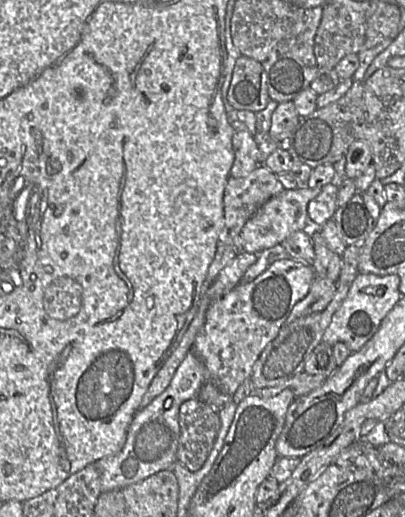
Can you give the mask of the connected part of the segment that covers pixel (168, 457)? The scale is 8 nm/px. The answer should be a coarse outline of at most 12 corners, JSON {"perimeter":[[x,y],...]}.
{"perimeter":[[190,349],[166,389],[134,415],[121,451],[94,462],[101,493],[177,460],[179,408],[205,366]]}

